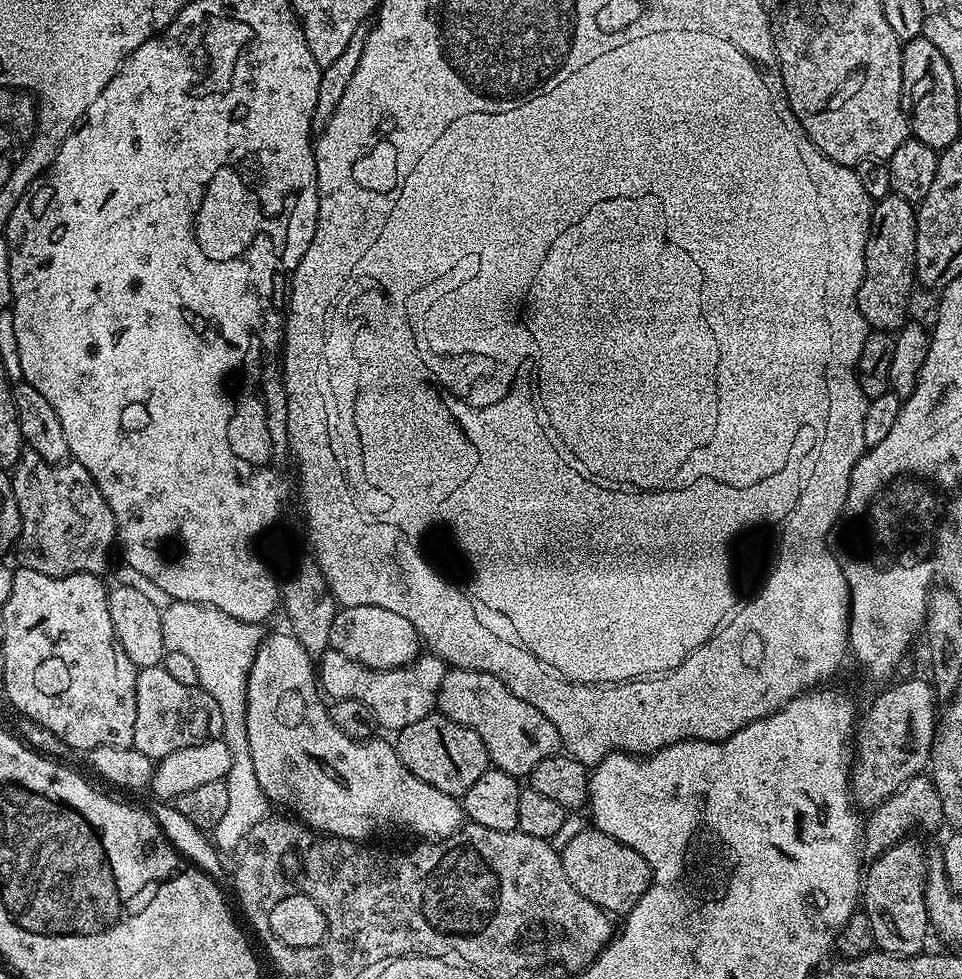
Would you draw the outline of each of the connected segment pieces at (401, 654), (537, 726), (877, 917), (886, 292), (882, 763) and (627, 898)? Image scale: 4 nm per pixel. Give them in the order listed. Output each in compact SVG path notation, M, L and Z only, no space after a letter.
M380 606L341 607L330 626L329 649L342 653L371 669L394 669L415 661L422 652L422 641L406 618Z
M449 667L442 678L436 706L439 715L474 730L474 734L482 738L482 746L486 746L491 767L501 768L511 776L527 777L542 758L561 751L560 735L554 722L550 722L542 710L534 710L530 702L522 702L522 698L498 682L494 674Z
M905 838L897 842L894 846L885 848L881 856L875 857L871 861L872 865L867 865L866 875L862 880L862 912L870 918L870 930L874 930L874 938L876 939L876 948L882 952L893 952L895 956L918 956L925 951L924 943L928 940L928 932L930 936L930 925L928 915L926 914L926 898L924 897L924 878L926 875L926 855L924 856L924 848L918 841L913 838Z
M889 194L875 201L872 229L866 238L864 280L856 295L856 305L869 329L897 333L909 323L908 299L916 280L916 208L906 198Z
M924 680L889 683L889 688L869 706L868 713L859 717L854 732L854 767L850 772L857 805L875 806L890 799L929 767L938 723L938 697L933 685Z
M588 826L585 832L574 833L564 848L559 849L559 854L562 870L566 870L566 878L570 878L570 886L574 886L582 898L590 898L590 902L609 914L627 914L638 898L646 894L652 880L650 866L638 850L630 850L630 846L610 838L594 826Z

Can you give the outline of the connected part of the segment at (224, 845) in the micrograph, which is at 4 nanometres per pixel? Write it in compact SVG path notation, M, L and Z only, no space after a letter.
M172 601L170 607L161 611L162 638L169 652L186 654L198 669L198 685L206 694L218 702L222 710L222 739L230 746L232 765L227 776L226 791L230 803L226 805L223 818L214 829L214 844L221 853L235 853L243 845L250 830L266 819L270 812L270 801L258 786L254 774L254 758L250 758L250 746L246 738L246 702L248 701L248 675L256 652L260 649L262 628L258 624L247 624L222 614L222 610L194 602Z

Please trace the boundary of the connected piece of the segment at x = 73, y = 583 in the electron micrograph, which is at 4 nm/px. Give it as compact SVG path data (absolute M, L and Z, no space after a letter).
M20 566L13 571L14 586L10 586L10 598L2 606L4 612L4 645L5 676L2 679L4 692L8 700L28 720L41 724L48 732L53 732L68 748L81 748L84 754L91 753L98 746L132 747L134 738L134 714L136 713L136 673L137 669L126 658L126 650L118 642L114 634L114 622L110 622L110 606L108 605L109 589L104 588L104 580L89 572L75 572L69 576L47 576L38 574L38 570Z

